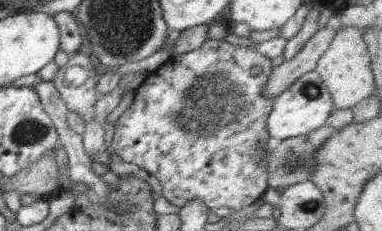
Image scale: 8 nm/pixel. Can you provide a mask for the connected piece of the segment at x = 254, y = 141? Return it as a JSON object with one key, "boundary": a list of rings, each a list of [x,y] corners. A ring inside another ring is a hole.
{"boundary":[[[208,39],[196,50],[191,50],[190,52],[170,57],[170,59],[161,67],[150,72],[140,86],[134,90],[135,95],[131,105],[124,113],[122,113],[114,124],[115,131],[113,141],[111,146],[106,148],[108,154],[116,152],[124,162],[132,162],[132,164],[136,164],[136,166],[146,170],[148,174],[155,176],[161,182],[164,198],[174,206],[183,207],[192,199],[202,199],[204,204],[212,211],[223,207],[233,208],[238,211],[243,209],[245,206],[254,204],[254,202],[263,196],[266,188],[269,186],[267,183],[267,165],[262,165],[261,162],[259,162],[259,158],[268,155],[268,139],[272,137],[267,131],[267,118],[272,110],[274,98],[263,94],[264,87],[267,85],[267,80],[269,79],[272,69],[271,58],[264,56],[264,54],[258,52],[255,48],[242,45],[232,45],[231,43],[225,42],[223,39]],[[253,66],[260,66],[260,68],[262,68],[259,75],[252,75],[250,69]]]}

